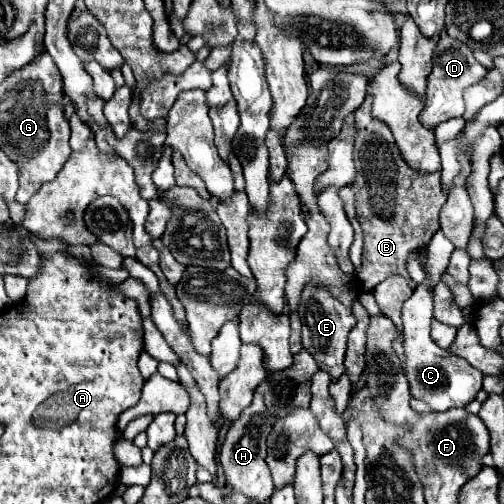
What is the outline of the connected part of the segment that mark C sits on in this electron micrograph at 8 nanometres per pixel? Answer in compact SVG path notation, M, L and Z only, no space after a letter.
M420 250L420 266L426 274L426 280L418 284L412 296L402 306L402 324L404 324L404 354L406 354L406 368L408 368L408 384L410 394L420 398L432 406L432 410L442 412L450 408L462 408L476 398L476 392L482 388L482 372L472 368L460 356L454 356L450 350L436 346L430 338L430 322L434 318L432 310L432 290L430 290L430 272L426 264L426 250Z

